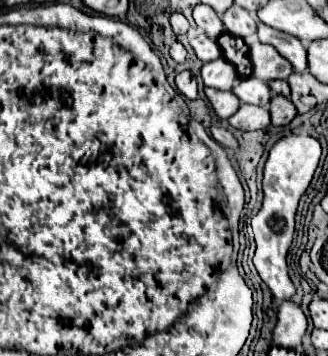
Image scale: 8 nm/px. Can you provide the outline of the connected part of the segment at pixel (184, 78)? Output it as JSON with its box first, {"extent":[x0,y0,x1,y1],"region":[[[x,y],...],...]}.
{"extent":[176,71,198,99],"region":[[[182,71],[182,73],[176,75],[176,87],[186,99],[196,99],[196,95],[198,95],[196,79],[194,79],[194,75],[190,71]]]}

